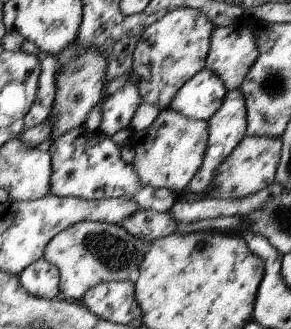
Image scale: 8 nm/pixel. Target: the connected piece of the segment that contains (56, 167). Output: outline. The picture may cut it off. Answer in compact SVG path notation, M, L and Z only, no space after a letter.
M78 126L66 134L62 134L60 138L51 140L46 148L51 156L52 174L50 174L50 193L54 196L74 197L82 200L93 201L98 199L110 198L130 198L134 200L141 210L152 210L156 212L167 212L169 208L174 206L178 200L177 195L165 188L152 188L152 186L142 186L138 180L138 174L134 170L132 163L126 163L122 160L120 153L121 147L112 142L107 134L100 129L96 132L89 131L86 126Z

